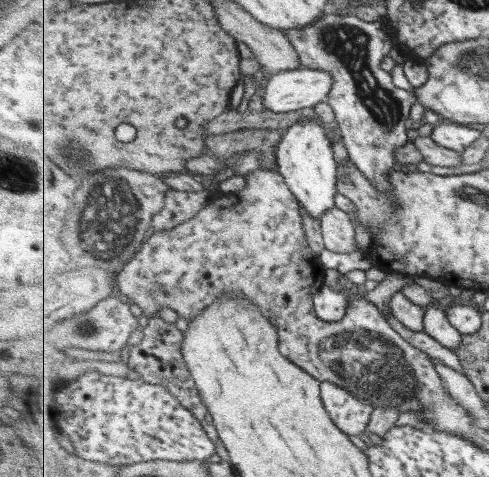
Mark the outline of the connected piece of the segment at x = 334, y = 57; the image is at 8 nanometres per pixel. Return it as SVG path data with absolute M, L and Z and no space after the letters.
M329 9L315 24L284 32L299 54L301 66L333 73L335 82L327 104L333 108L350 159L380 191L395 191L388 172L397 164L395 152L411 142L407 121L416 95L397 88L382 63L396 47L383 21L365 22L357 16L339 16Z

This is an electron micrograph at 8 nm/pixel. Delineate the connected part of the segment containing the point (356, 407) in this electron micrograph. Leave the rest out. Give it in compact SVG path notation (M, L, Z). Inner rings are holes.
M325 381L321 383L324 405L336 425L351 436L359 436L368 430L372 419L373 406L357 398L351 391L339 384Z

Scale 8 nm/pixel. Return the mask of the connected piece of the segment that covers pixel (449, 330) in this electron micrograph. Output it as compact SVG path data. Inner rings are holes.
M430 303L424 316L424 331L436 338L443 346L455 351L460 348L464 335L448 319L446 310L439 304Z

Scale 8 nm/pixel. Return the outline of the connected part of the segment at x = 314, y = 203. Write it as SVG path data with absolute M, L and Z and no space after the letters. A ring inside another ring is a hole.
M302 120L291 125L277 146L277 170L286 178L286 183L300 204L319 219L324 212L335 206L335 196L339 193L339 166L325 128L317 120Z

